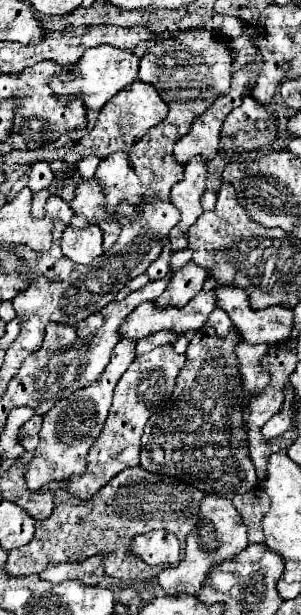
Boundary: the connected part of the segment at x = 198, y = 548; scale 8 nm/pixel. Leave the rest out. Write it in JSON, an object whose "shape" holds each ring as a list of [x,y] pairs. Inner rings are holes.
{"shape":[[[206,496],[200,502],[200,518],[206,524],[206,532],[190,532],[186,538],[186,556],[182,562],[176,566],[162,570],[158,574],[158,582],[164,588],[166,594],[176,596],[176,594],[196,594],[204,580],[210,574],[210,568],[216,566],[218,562],[226,562],[240,554],[248,542],[246,542],[246,526],[234,508],[234,504],[228,498],[222,496]]]}

